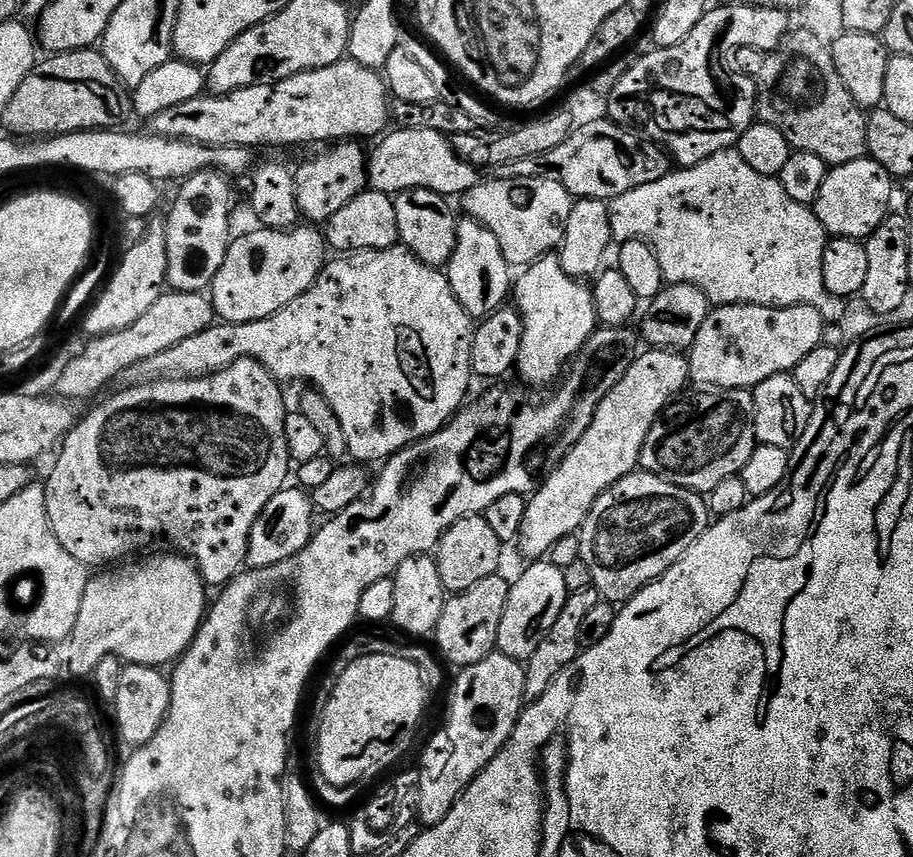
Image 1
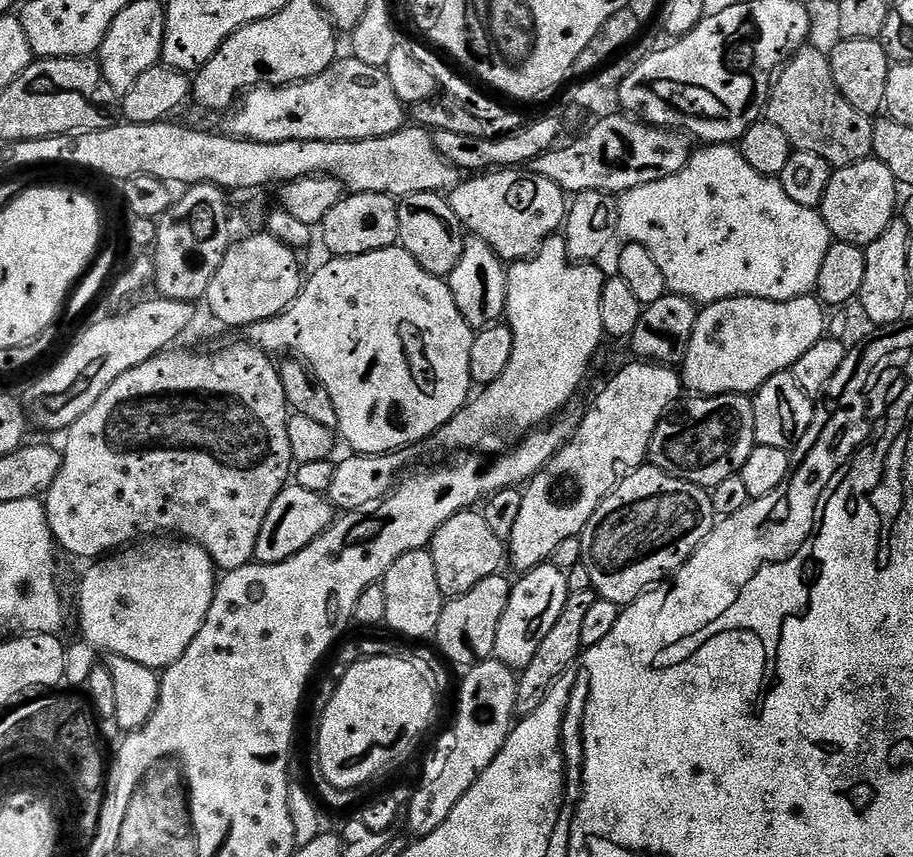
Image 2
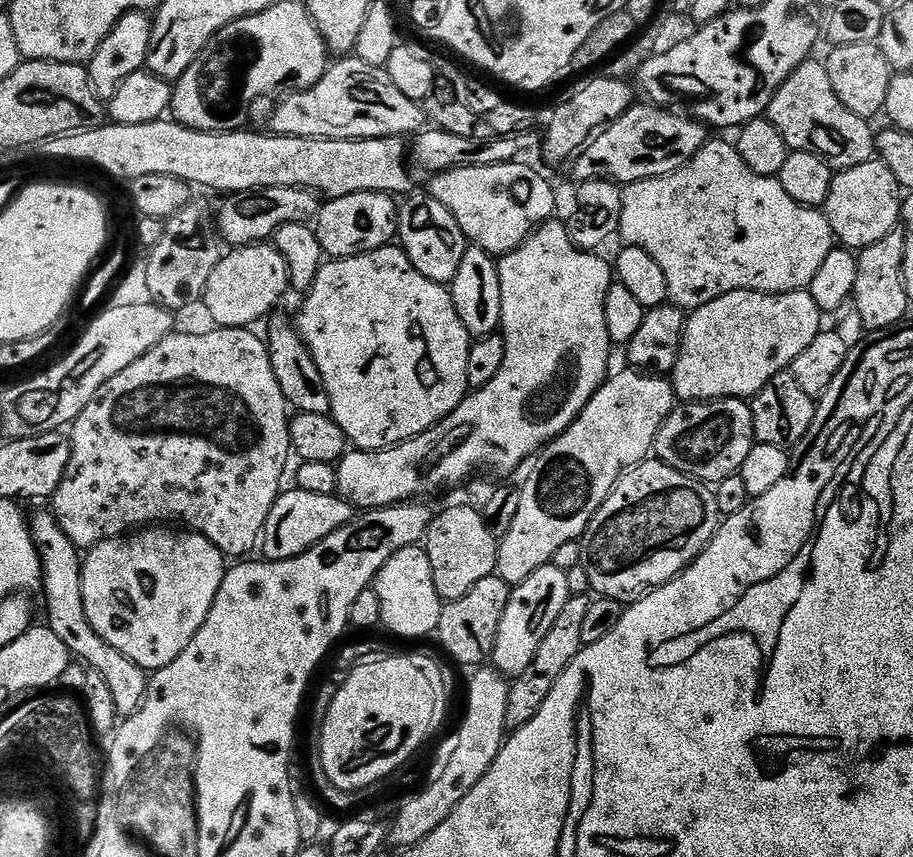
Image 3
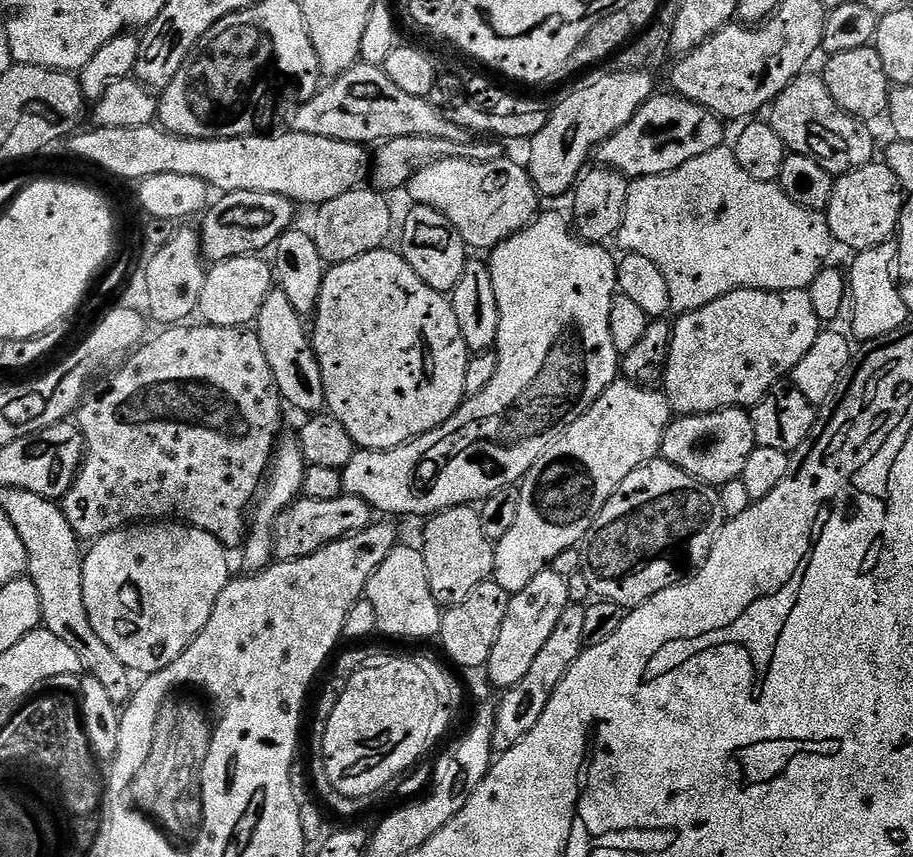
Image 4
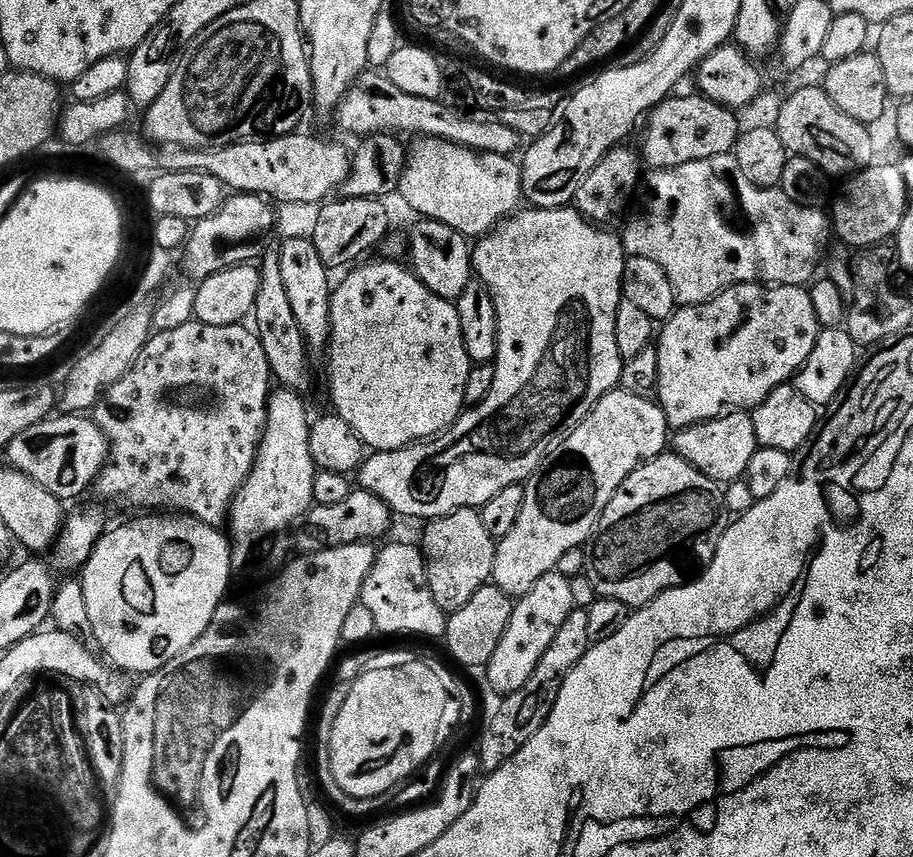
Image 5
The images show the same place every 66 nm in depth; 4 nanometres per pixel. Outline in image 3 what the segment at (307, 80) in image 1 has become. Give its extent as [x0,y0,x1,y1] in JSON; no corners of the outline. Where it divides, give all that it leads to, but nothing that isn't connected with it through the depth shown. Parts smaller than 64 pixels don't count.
[271,58,425,140]

